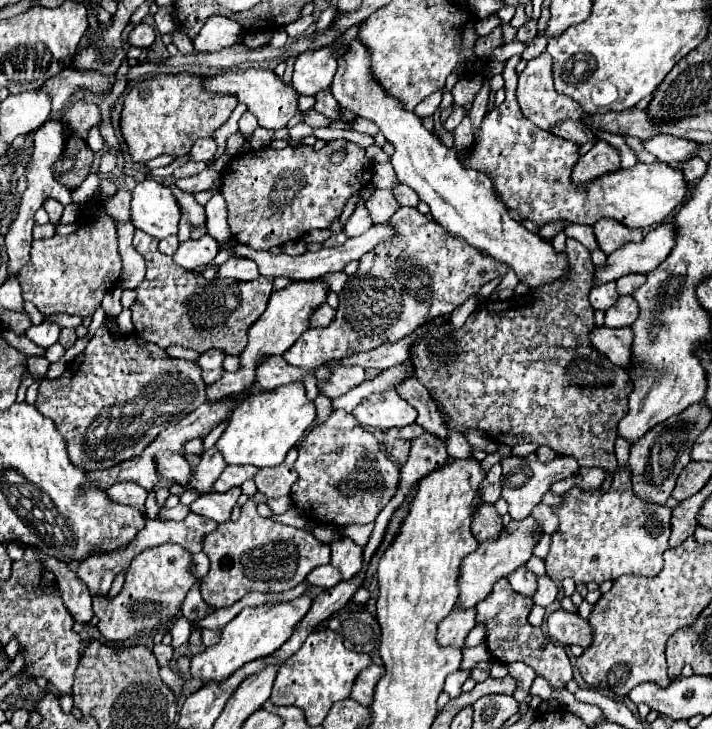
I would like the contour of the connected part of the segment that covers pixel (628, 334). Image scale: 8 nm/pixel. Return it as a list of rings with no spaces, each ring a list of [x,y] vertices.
[[[594,328],[590,332],[592,346],[608,356],[616,366],[632,370],[632,328]]]

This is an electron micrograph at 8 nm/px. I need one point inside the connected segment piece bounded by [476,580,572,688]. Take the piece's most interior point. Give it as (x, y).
(510, 638)

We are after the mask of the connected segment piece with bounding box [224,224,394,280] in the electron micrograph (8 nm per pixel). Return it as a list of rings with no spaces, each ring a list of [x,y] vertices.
[[[374,224],[368,232],[356,236],[356,238],[348,238],[346,244],[342,246],[336,246],[336,248],[322,248],[318,252],[306,252],[302,256],[288,256],[288,254],[270,254],[270,252],[258,252],[250,246],[244,246],[244,244],[238,244],[234,242],[234,238],[230,238],[228,242],[224,242],[226,246],[232,246],[234,250],[234,258],[248,258],[248,260],[254,260],[258,264],[258,272],[262,276],[286,276],[290,280],[312,280],[312,278],[318,278],[318,276],[324,276],[328,272],[340,272],[348,262],[352,260],[358,260],[362,254],[374,250],[374,246],[378,242],[384,242],[386,238],[392,238],[394,236],[394,228],[388,226],[388,224]]]

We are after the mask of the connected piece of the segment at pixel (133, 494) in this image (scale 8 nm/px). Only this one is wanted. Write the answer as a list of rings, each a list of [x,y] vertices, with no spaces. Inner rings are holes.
[[[120,482],[120,484],[114,484],[114,486],[108,488],[108,496],[114,502],[136,506],[136,508],[144,508],[148,490],[144,490],[142,486],[134,484],[134,482]]]

